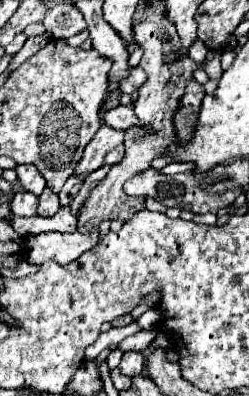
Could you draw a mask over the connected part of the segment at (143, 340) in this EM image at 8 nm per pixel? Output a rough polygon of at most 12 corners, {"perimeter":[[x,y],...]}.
{"perimeter":[[140,331],[124,339],[118,348],[123,352],[141,351],[154,341],[152,331]]}

